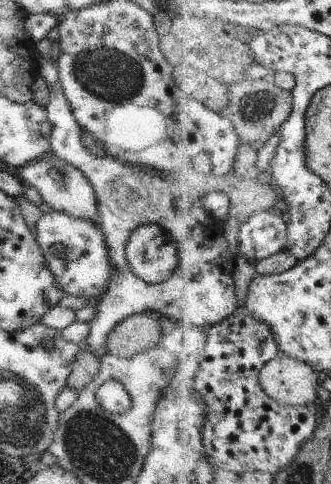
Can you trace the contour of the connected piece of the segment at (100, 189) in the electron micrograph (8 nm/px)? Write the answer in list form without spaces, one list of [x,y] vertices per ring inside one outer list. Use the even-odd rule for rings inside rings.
[[[32,50],[32,60],[34,60],[36,75],[43,76],[49,90],[50,102],[45,107],[47,110],[48,120],[52,124],[51,152],[56,157],[63,158],[66,162],[76,166],[84,173],[84,176],[92,183],[98,202],[98,228],[104,232],[104,240],[108,246],[108,254],[110,254],[110,264],[112,264],[112,272],[110,272],[110,280],[106,290],[102,295],[94,301],[96,314],[90,323],[90,332],[86,336],[82,344],[88,346],[88,350],[92,354],[96,354],[99,359],[107,353],[107,336],[112,332],[112,327],[118,322],[128,318],[133,314],[141,312],[157,312],[160,316],[170,316],[176,324],[191,324],[194,326],[203,326],[205,330],[212,328],[214,325],[224,322],[233,314],[241,309],[238,304],[238,296],[236,296],[236,282],[234,282],[234,272],[236,268],[236,260],[239,254],[232,253],[228,249],[228,242],[224,238],[224,232],[219,232],[215,219],[196,213],[190,204],[180,204],[182,191],[178,188],[179,180],[176,177],[165,175],[153,175],[149,171],[140,170],[138,167],[131,168],[128,163],[122,163],[119,159],[112,158],[110,155],[94,156],[80,140],[82,129],[72,114],[72,109],[62,86],[59,81],[59,68],[56,62],[50,56],[43,56],[38,50]],[[158,224],[171,232],[174,242],[176,242],[176,268],[172,272],[172,276],[160,282],[160,284],[148,284],[141,278],[138,278],[132,268],[126,262],[126,253],[124,248],[128,242],[130,234],[139,226]]]

